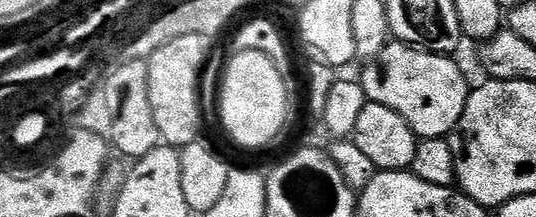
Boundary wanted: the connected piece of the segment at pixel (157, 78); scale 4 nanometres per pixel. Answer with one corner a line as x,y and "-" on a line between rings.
185,34
181,38
173,38
173,42
161,46
146,59
149,102
153,105
159,139
168,148
182,150
200,139
199,75
207,64
207,44
206,36

